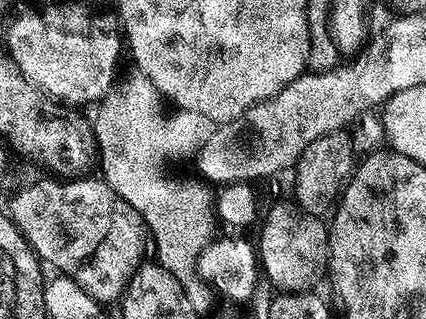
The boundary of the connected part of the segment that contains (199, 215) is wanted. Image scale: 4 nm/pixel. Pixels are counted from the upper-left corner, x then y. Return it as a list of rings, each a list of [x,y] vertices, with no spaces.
[[[138,73],[132,75],[132,79],[123,88],[120,86],[118,89],[112,90],[111,94],[103,100],[98,108],[99,116],[94,116],[93,119],[97,142],[97,161],[101,167],[103,165],[101,178],[142,215],[150,238],[153,240],[153,255],[155,251],[154,258],[159,266],[164,267],[169,273],[173,273],[173,277],[184,289],[191,289],[194,283],[200,282],[196,264],[194,262],[179,264],[183,259],[183,251],[179,247],[167,247],[171,243],[171,235],[167,232],[167,226],[171,222],[179,223],[179,239],[183,242],[184,249],[191,254],[191,259],[197,261],[216,234],[214,231],[217,211],[213,206],[213,197],[211,201],[212,188],[203,181],[198,181],[199,183],[151,183],[150,175],[158,173],[159,163],[167,163],[170,159],[187,159],[190,155],[192,158],[207,142],[208,132],[206,130],[199,131],[201,116],[196,111],[179,109],[173,112],[175,113],[173,115],[166,115],[162,105],[159,104],[161,102],[159,90],[144,75]]]

